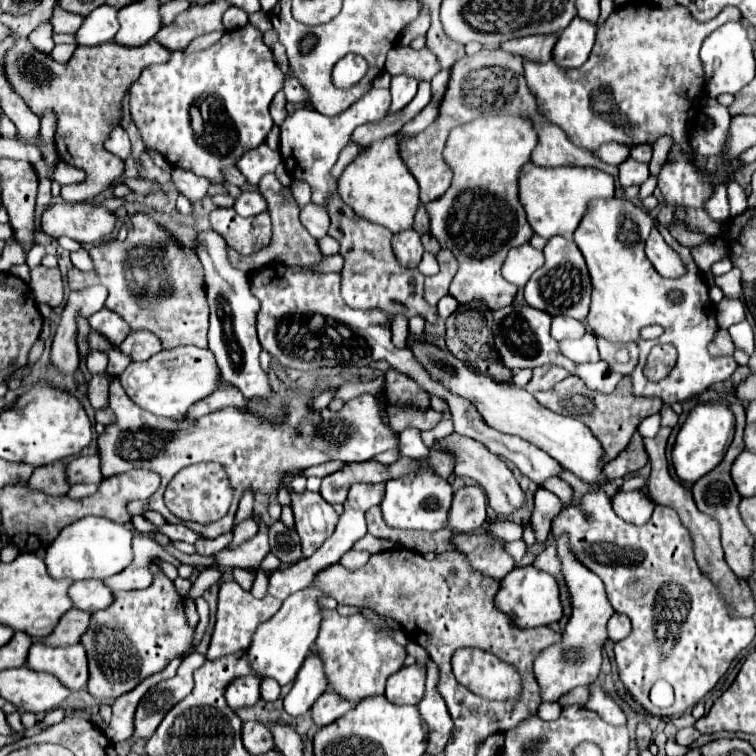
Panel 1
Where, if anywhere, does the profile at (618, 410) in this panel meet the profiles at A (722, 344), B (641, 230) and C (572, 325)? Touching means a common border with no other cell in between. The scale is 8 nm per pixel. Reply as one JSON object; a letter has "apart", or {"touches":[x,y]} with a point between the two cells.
{"A":"apart","B":{"touches":[641,397]},"C":"apart"}

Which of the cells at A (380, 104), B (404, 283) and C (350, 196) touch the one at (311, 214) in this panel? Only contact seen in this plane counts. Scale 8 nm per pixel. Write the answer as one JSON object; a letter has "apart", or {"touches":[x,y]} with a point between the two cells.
{"A":{"touches":[317,204]},"B":{"touches":[329,219]},"C":"apart"}

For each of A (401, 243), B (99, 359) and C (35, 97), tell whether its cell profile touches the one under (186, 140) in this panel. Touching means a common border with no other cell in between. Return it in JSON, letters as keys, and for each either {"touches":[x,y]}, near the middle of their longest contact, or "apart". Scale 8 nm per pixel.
{"A":"apart","B":"apart","C":{"touches":[146,67]}}

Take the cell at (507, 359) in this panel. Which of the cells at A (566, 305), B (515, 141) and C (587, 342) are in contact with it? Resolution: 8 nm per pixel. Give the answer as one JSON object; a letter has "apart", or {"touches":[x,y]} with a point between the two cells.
{"A":{"touches":[539,309]},"B":{"touches":[503,307]},"C":{"touches":[561,352]}}

